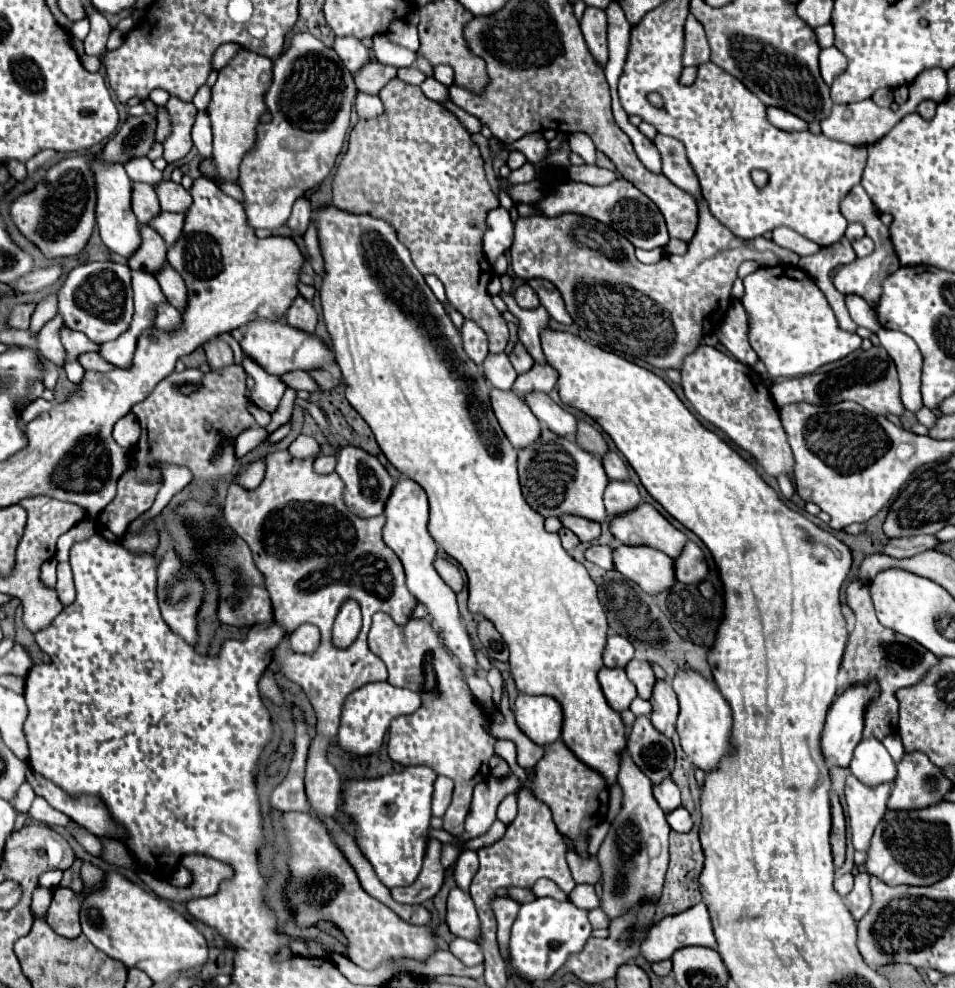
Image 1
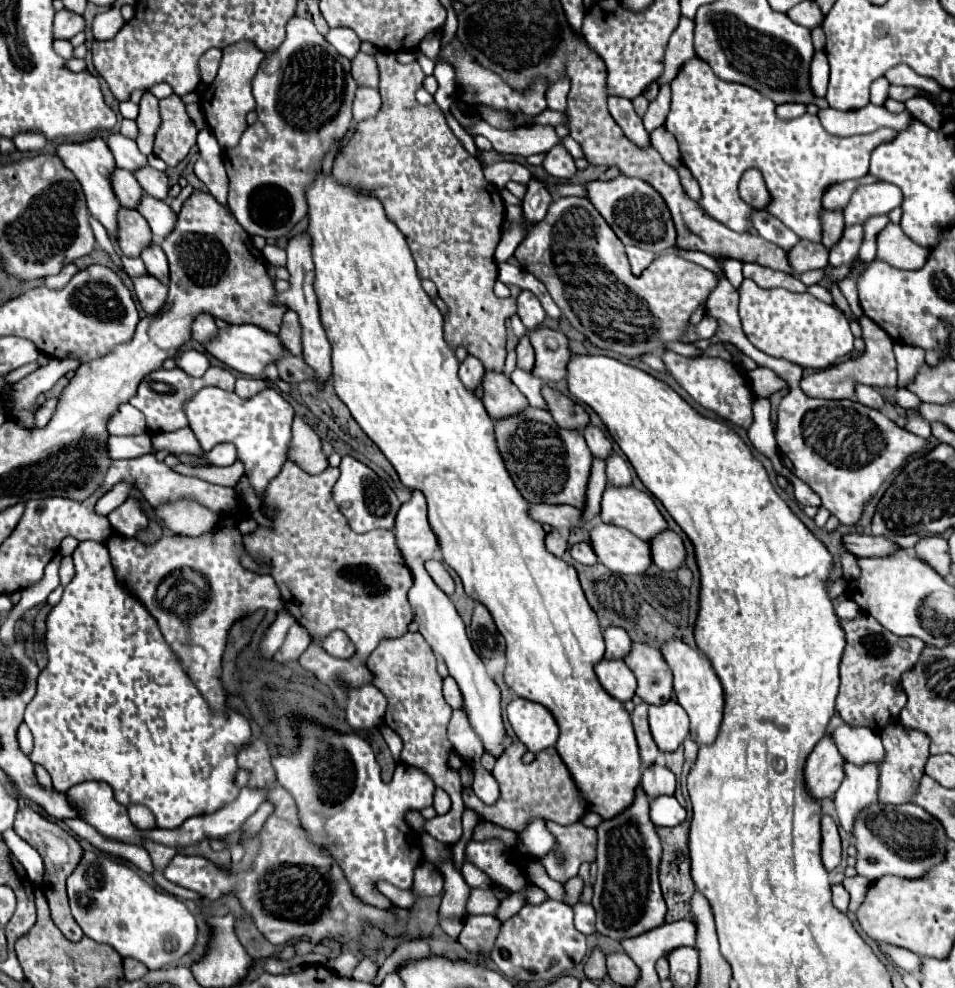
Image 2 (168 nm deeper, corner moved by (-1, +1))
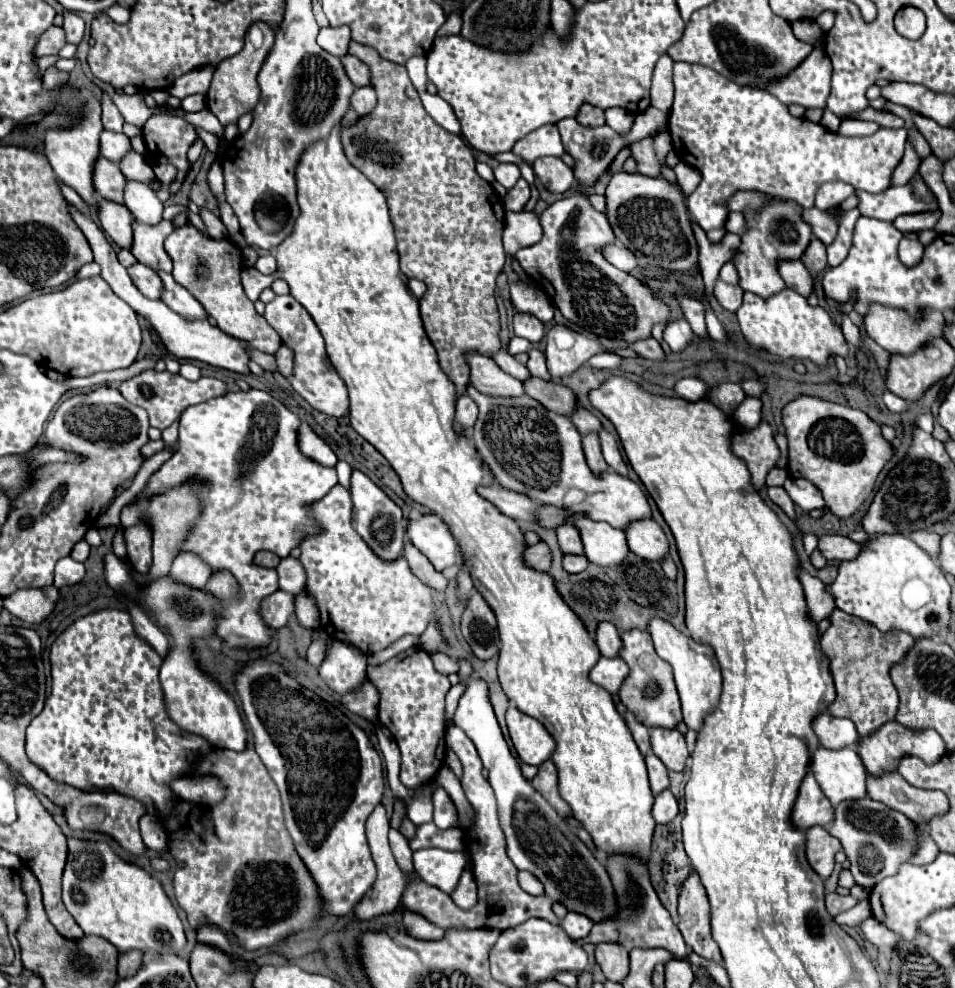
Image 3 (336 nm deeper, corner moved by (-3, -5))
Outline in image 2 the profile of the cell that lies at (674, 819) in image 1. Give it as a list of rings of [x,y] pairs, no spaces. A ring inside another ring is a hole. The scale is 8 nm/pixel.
[[[657,796],[651,798],[649,816],[655,826],[677,826],[687,818],[685,808],[677,802],[675,796]]]

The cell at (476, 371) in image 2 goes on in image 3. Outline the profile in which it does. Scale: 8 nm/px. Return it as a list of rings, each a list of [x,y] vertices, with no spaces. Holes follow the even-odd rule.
[[[467,394],[459,396],[459,400],[457,400],[457,424],[455,424],[455,428],[463,430],[463,432],[471,430],[473,424],[475,424],[475,420],[477,420],[477,412],[479,412],[479,408],[477,408],[477,404],[475,404],[475,400],[471,396],[467,396]]]

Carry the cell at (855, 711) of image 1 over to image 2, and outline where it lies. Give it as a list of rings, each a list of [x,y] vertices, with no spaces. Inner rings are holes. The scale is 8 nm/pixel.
[[[827,734],[805,762],[803,782],[811,798],[823,800],[835,796],[839,782],[843,780],[843,762],[833,738]]]

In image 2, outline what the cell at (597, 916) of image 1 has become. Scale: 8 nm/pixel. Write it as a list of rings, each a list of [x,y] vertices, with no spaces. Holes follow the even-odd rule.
[[[577,902],[573,906],[573,912],[575,912],[575,928],[581,932],[581,934],[593,934],[595,932],[595,910],[591,904],[585,904],[585,902]]]

